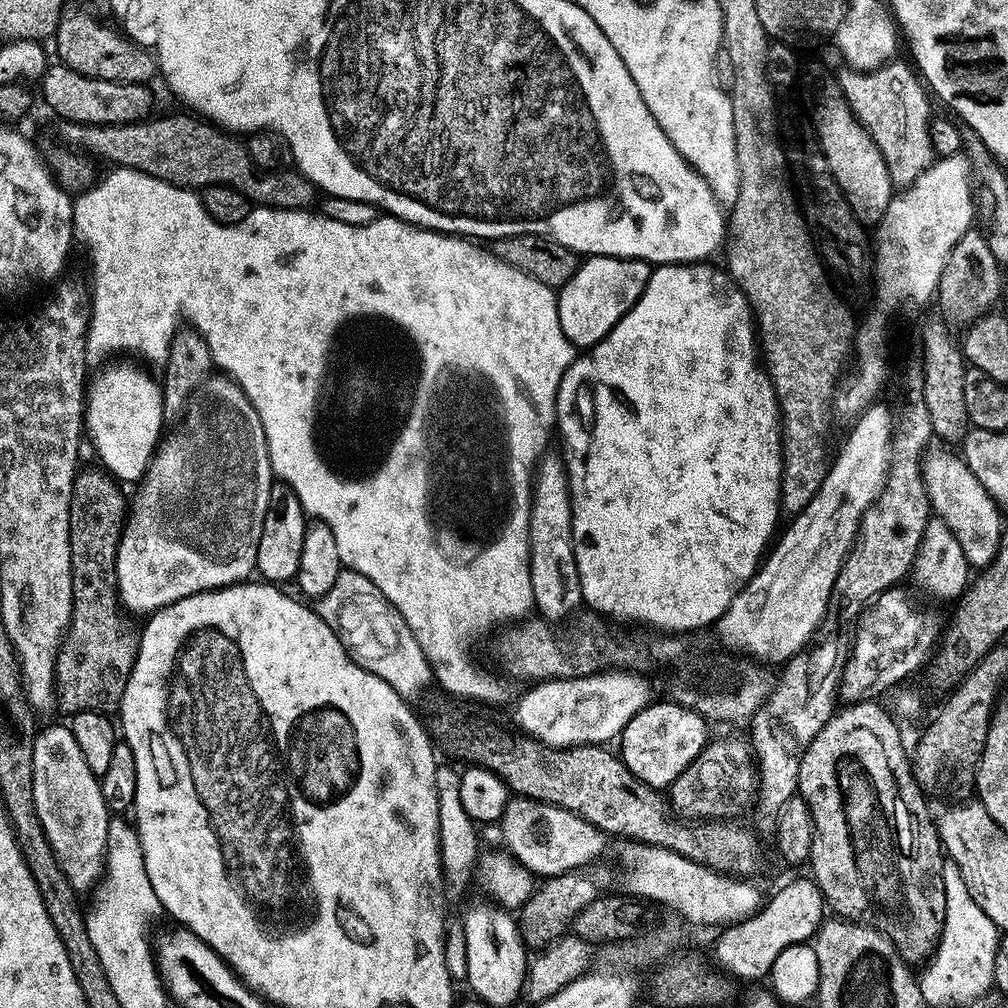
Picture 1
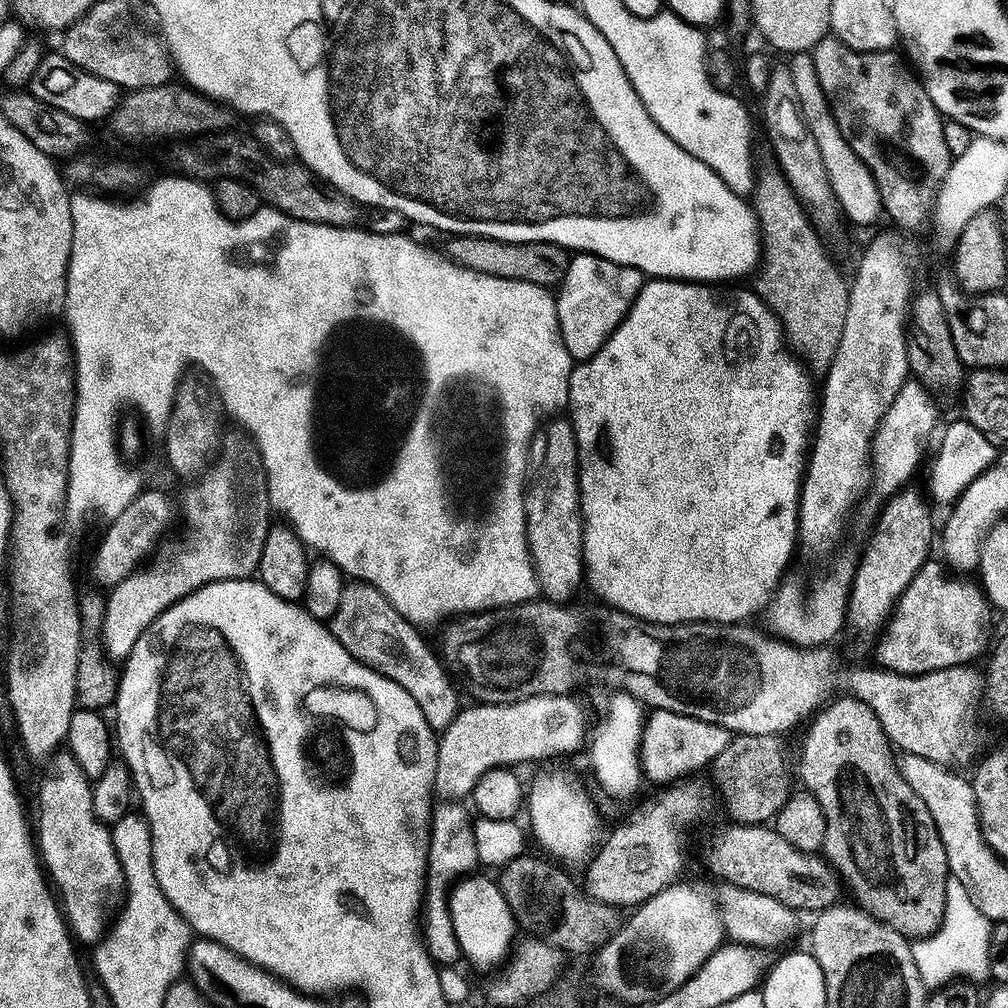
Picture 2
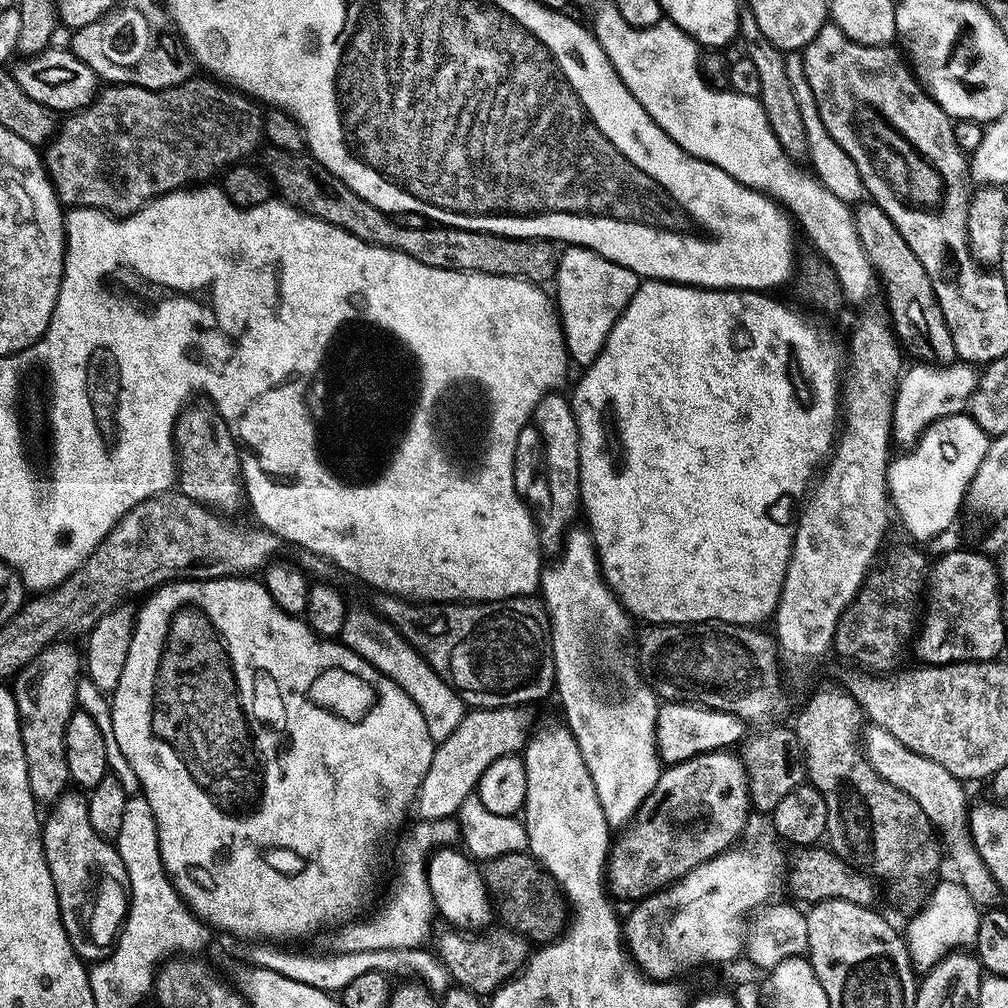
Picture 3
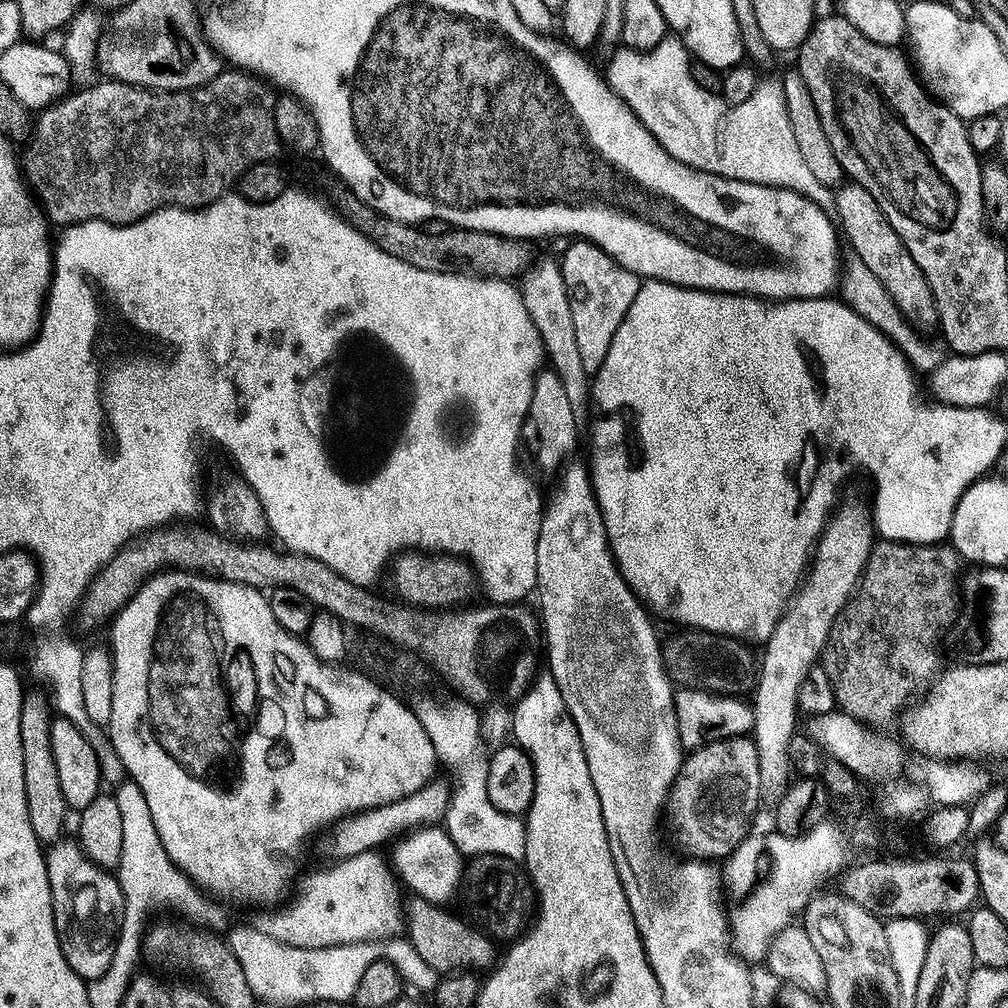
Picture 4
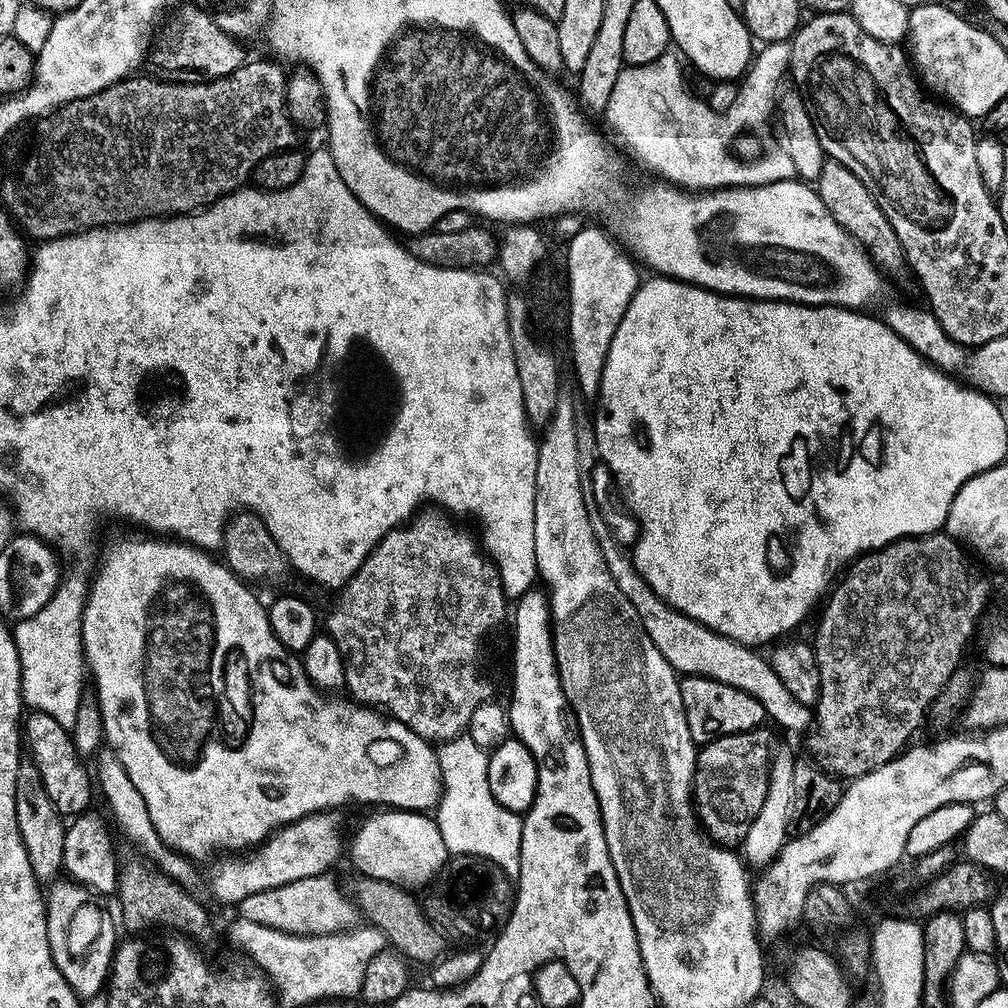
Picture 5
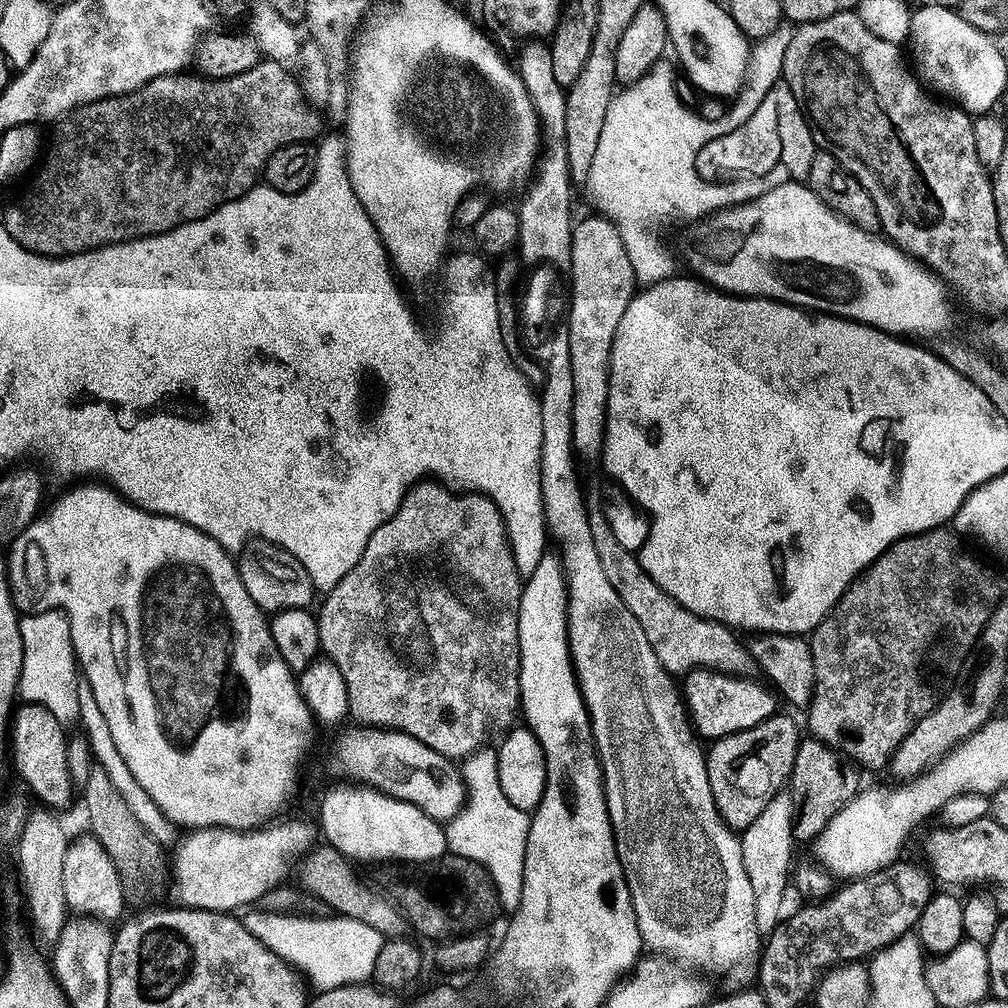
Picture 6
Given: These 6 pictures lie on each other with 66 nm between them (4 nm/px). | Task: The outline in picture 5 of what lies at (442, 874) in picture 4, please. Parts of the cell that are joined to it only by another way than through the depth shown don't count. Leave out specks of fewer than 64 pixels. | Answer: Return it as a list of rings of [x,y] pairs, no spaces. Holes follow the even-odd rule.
[[[376,810],[360,824],[360,829],[350,836],[350,852],[357,873],[367,874],[416,890],[419,884],[428,884],[441,875],[450,853],[435,819],[420,810]]]

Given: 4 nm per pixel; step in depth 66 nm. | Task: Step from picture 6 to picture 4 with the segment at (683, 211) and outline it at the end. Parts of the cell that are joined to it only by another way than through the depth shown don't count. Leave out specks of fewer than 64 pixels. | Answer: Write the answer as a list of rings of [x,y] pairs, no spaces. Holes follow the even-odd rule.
[[[665,35],[664,40],[658,42],[653,48],[648,48],[644,52],[639,52],[636,48],[629,48],[627,46],[620,46],[615,49],[616,52],[608,60],[608,72],[606,68],[606,79],[608,85],[617,92],[622,99],[626,102],[626,106],[630,106],[630,110],[639,118],[640,121],[650,130],[650,134],[654,134],[654,138],[659,144],[669,152],[676,160],[681,160],[684,164],[689,164],[691,168],[696,168],[700,172],[714,173],[716,176],[730,177],[731,180],[736,181],[748,181],[751,184],[756,185],[770,185],[775,188],[786,188],[792,192],[798,192],[806,197],[808,200],[815,202],[819,208],[830,210],[835,207],[835,193],[833,189],[822,182],[819,182],[818,178],[811,173],[811,169],[808,168],[806,161],[803,159],[803,155],[799,153],[798,142],[794,142],[794,130],[790,130],[790,118],[788,117],[788,111],[784,105],[784,98],[781,89],[774,83],[764,84],[764,82],[757,83],[756,88],[753,90],[753,94],[750,98],[747,98],[741,104],[732,104],[729,106],[725,103],[724,97],[717,94],[715,91],[707,92],[698,81],[692,77],[692,64],[690,59],[690,53],[679,38],[675,35]]]

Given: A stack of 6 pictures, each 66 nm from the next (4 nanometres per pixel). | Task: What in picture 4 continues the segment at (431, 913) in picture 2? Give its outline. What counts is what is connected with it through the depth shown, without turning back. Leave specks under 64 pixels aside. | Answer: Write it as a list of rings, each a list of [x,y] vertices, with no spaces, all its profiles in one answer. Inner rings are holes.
[[[372,849],[370,851],[362,851],[360,854],[348,856],[344,860],[336,860],[332,867],[320,870],[318,872],[312,872],[308,876],[304,877],[300,882],[299,880],[295,883],[292,895],[294,894],[292,900],[291,898],[287,901],[287,904],[281,905],[280,910],[266,908],[257,912],[256,916],[252,917],[251,920],[248,920],[249,927],[252,927],[256,930],[262,932],[262,934],[267,934],[274,938],[275,941],[282,942],[283,945],[295,946],[298,949],[324,949],[329,948],[334,945],[354,945],[362,941],[372,941],[372,940],[385,940],[395,937],[402,928],[402,916],[398,914],[398,900],[400,898],[400,887],[399,881],[393,876],[386,876],[386,870],[388,871],[387,861],[382,860],[382,852],[379,849]]]

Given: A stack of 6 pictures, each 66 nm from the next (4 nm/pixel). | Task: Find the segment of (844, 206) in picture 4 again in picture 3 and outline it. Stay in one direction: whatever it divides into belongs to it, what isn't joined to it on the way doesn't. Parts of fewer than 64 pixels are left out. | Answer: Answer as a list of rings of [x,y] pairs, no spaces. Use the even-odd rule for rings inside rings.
[[[861,202],[855,205],[853,220],[854,226],[857,227],[858,239],[862,242],[862,248],[872,264],[879,283],[881,285],[884,283],[888,290],[888,310],[892,314],[890,324],[901,347],[907,352],[907,355],[909,352],[910,355],[916,356],[912,358],[926,364],[953,363],[957,359],[954,338],[950,334],[950,326],[946,326],[946,317],[942,314],[942,306],[934,294],[934,286],[930,286],[930,274],[926,274],[926,266],[922,266],[922,262],[918,262],[914,250],[910,250],[910,246],[906,246],[906,238],[902,238],[902,234],[898,234],[898,226],[894,226],[894,222],[890,222],[890,218],[886,218],[886,214],[877,204]]]

